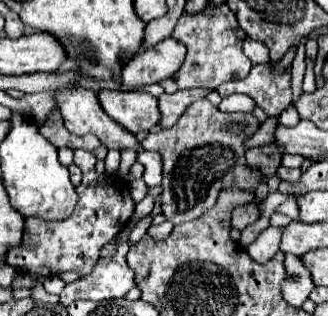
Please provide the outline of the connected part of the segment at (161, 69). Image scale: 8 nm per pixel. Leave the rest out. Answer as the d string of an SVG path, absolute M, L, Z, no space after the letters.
M169 37L167 41L137 53L123 69L119 77L121 89L143 89L145 85L159 83L171 77L183 65L185 49Z

